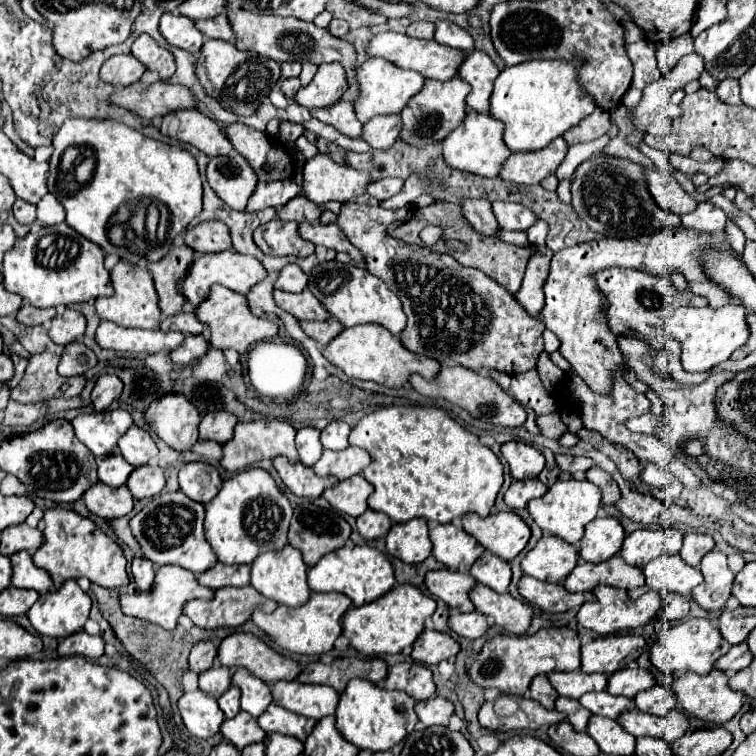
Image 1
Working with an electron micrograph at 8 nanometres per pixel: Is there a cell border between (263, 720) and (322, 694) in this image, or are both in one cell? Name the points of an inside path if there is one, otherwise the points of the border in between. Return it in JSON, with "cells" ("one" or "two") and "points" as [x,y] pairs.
{"cells":"two","points":[[273,702],[292,713],[311,717],[317,722]]}

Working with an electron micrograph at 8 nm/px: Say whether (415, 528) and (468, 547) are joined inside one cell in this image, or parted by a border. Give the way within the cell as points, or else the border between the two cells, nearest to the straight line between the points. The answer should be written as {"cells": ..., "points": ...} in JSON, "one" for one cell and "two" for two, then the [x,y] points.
{"cells":"two","points":[[431,525],[429,528],[429,538],[433,545],[432,556]]}

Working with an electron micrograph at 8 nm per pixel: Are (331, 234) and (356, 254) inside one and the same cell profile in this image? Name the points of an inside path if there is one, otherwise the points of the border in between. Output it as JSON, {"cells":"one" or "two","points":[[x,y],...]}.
{"cells":"one","points":[[343,244]]}

